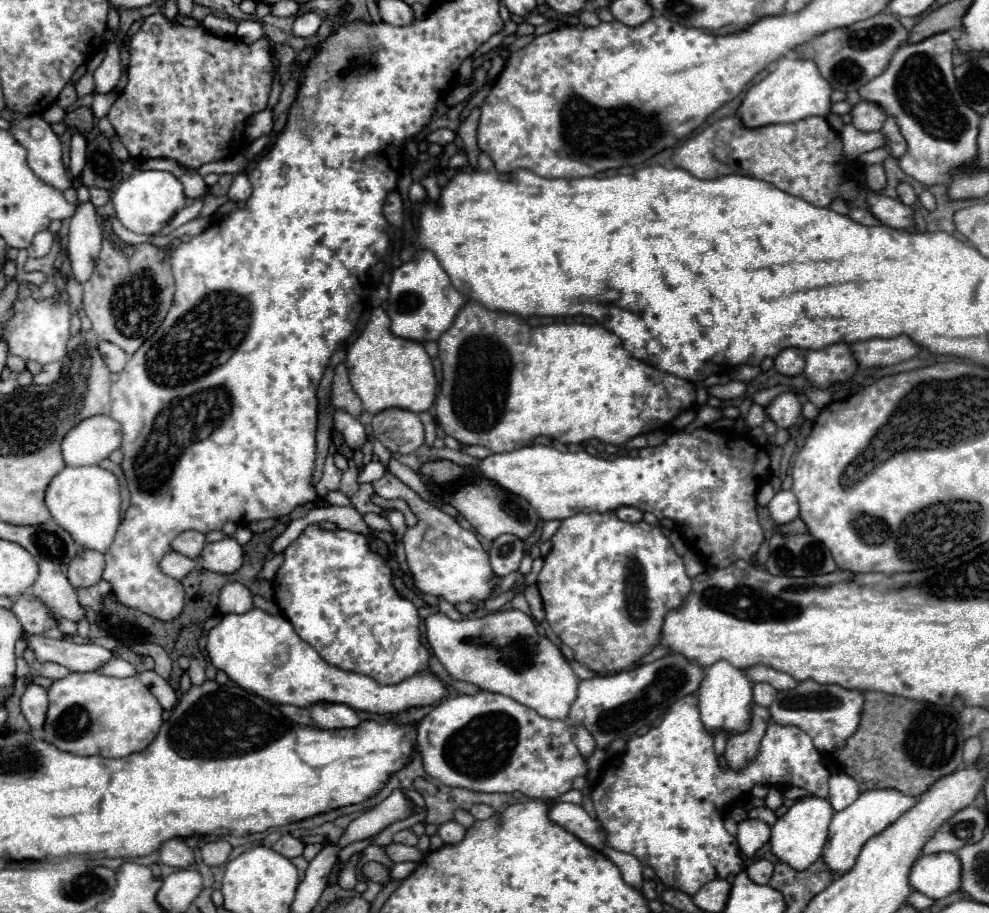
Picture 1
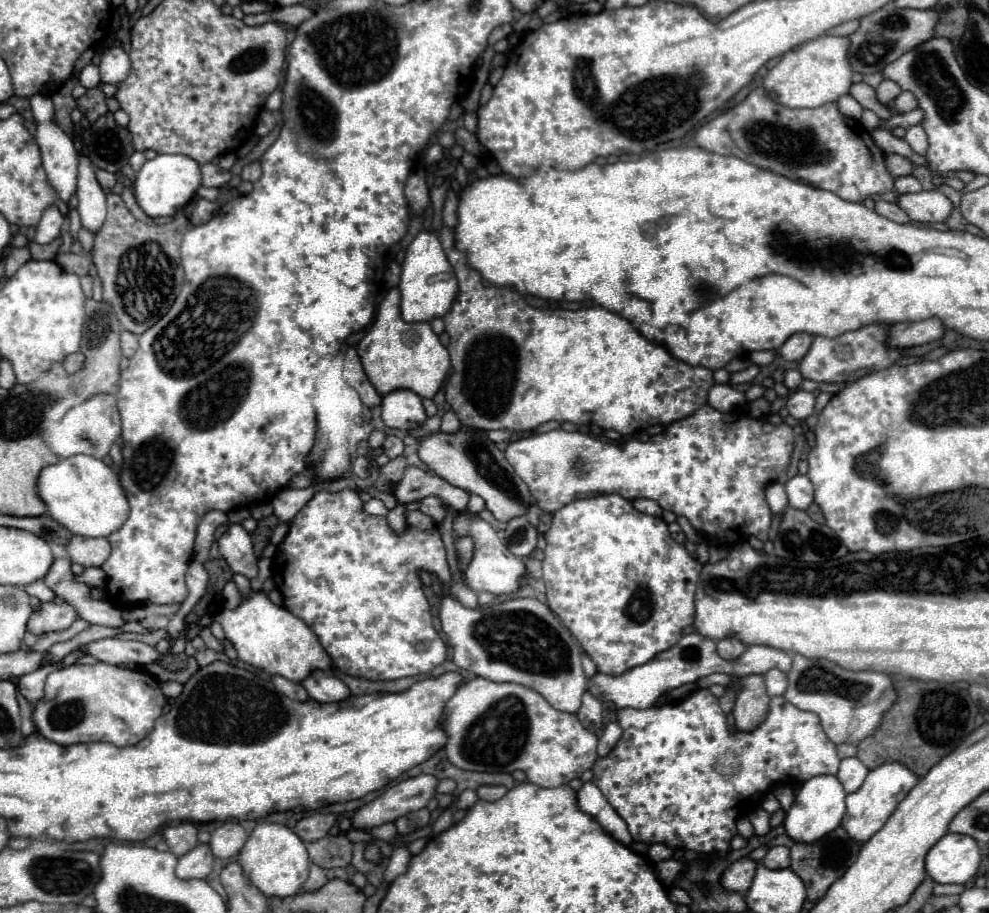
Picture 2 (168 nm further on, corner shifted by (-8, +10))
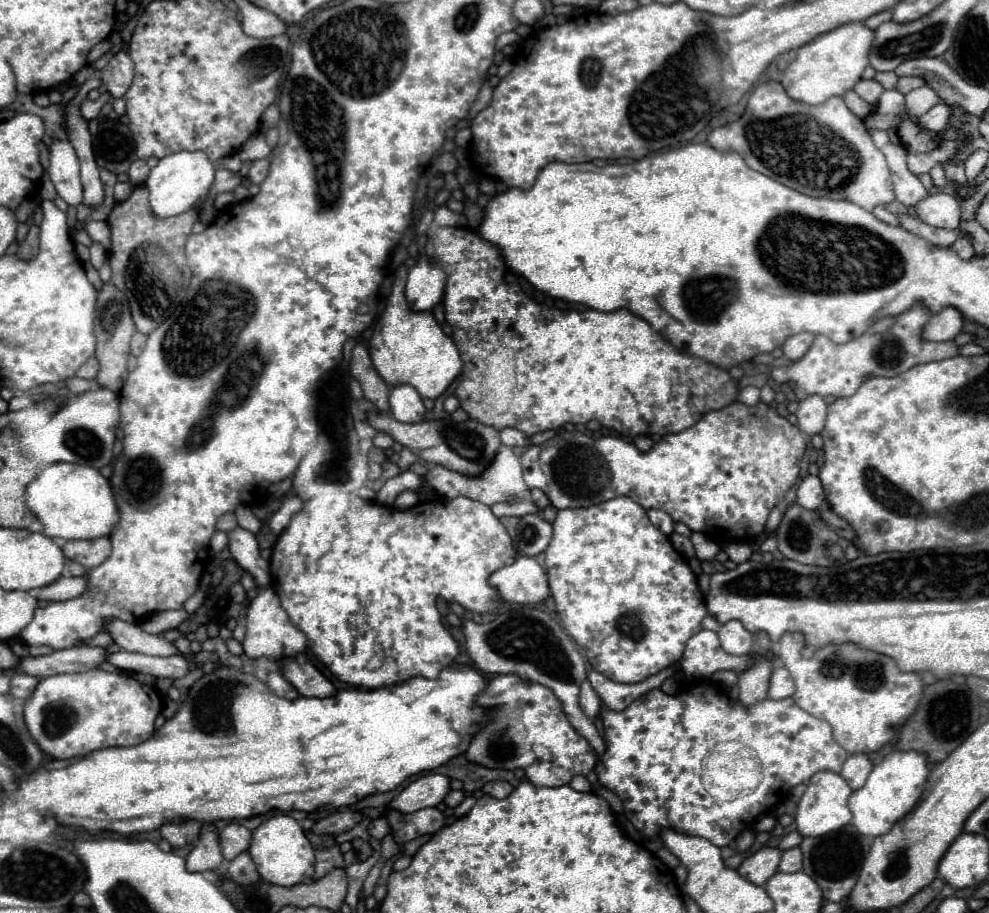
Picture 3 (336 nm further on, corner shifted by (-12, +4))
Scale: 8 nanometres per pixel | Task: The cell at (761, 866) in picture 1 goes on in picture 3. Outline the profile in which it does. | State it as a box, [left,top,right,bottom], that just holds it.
[779,848,803,872]

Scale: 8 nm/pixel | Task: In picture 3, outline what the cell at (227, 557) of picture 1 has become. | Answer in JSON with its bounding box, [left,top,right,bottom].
[229,528,271,586]

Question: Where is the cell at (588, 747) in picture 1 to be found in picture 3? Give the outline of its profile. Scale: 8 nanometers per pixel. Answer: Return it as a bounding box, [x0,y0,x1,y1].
[581,680,601,720]

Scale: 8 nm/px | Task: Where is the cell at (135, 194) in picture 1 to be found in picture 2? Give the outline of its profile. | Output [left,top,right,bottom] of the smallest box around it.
[133,154,201,216]

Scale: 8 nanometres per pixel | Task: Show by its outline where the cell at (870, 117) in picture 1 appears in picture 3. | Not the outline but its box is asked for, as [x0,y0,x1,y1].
[897,78,925,94]

